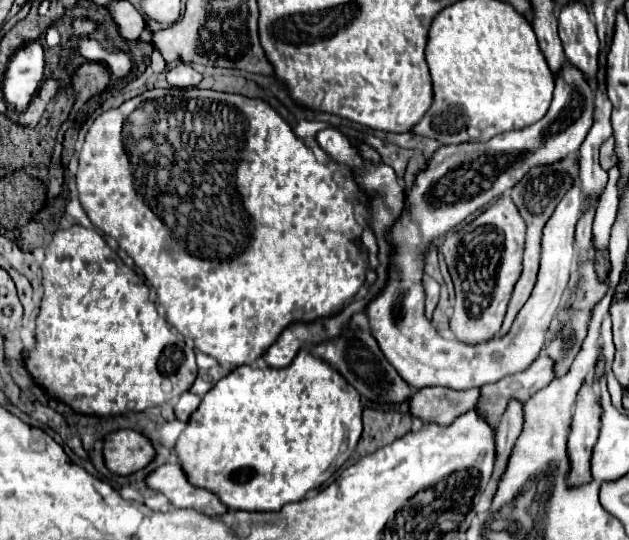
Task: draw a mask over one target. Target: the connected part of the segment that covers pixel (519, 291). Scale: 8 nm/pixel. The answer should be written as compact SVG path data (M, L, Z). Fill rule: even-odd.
M566 155L564 159L552 163L552 165L538 165L538 167L532 167L512 189L510 189L510 197L512 201L516 203L522 219L526 221L526 227L528 227L528 233L526 233L526 249L524 249L524 269L522 269L522 275L520 279L516 281L516 287L512 291L512 297L510 297L510 303L508 303L508 313L506 313L506 319L500 327L500 337L506 335L510 331L510 325L514 323L518 311L522 309L522 305L528 301L528 297L532 295L532 289L534 289L534 283L536 283L536 275L538 275L538 267L540 267L540 241L542 241L542 229L546 225L546 221L550 219L550 215L554 213L556 205L562 201L562 197L568 193L568 189L578 181L578 169L580 169L580 163L578 163L578 155Z

